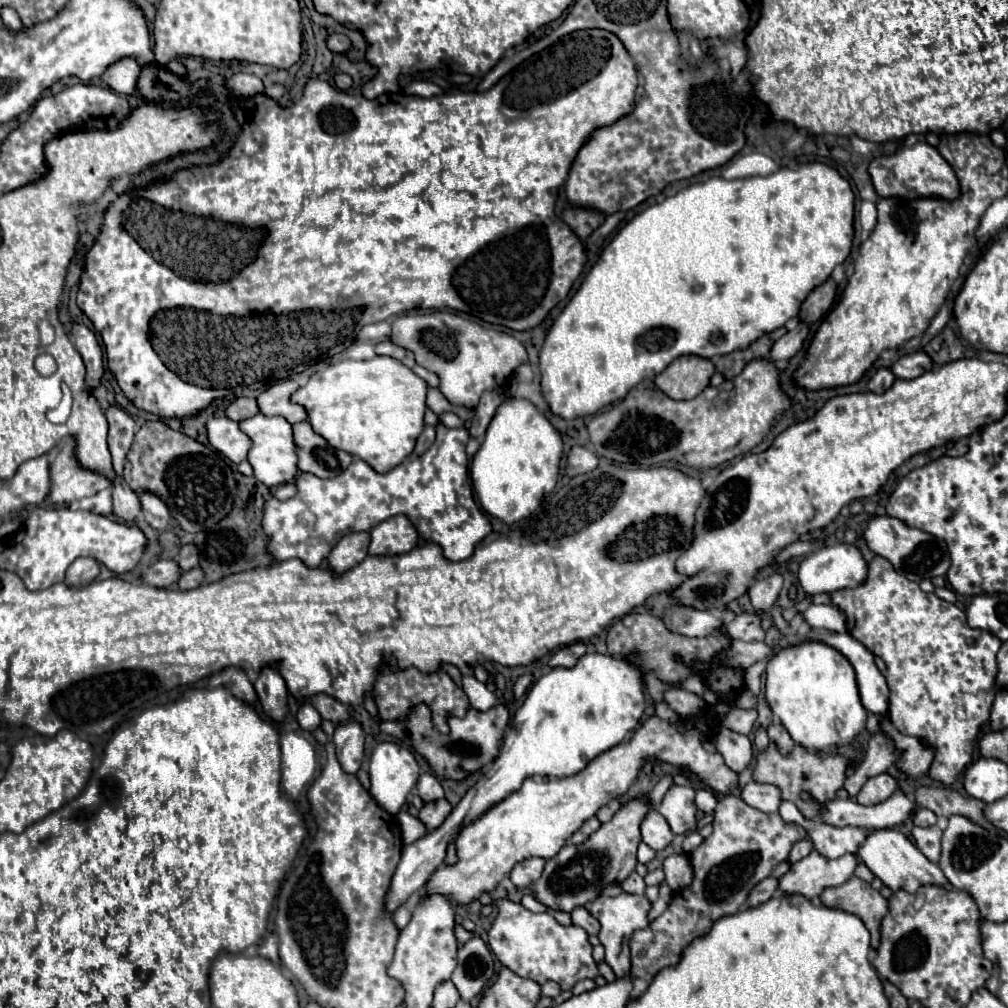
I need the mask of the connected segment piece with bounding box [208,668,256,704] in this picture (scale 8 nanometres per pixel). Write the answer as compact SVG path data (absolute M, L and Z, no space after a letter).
M226 668L226 670L210 676L208 684L210 684L210 688L218 688L218 686L228 688L232 696L236 696L238 700L242 700L246 704L256 702L256 690L250 684L246 672L242 672L240 668Z

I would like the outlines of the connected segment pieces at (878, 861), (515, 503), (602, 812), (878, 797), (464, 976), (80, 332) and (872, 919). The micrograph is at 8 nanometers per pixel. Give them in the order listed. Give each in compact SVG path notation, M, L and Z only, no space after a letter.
M872 830L868 832L864 844L860 844L858 852L856 852L862 862L874 872L874 876L878 876L890 890L898 890L904 888L908 892L916 892L922 884L938 884L944 888L952 888L946 880L946 876L942 874L938 864L932 864L918 848L916 844L912 844L910 838L906 838L902 832L898 830Z
M506 396L498 406L480 450L472 458L472 484L482 508L506 524L530 516L558 482L562 438L550 420L524 398Z
M610 800L604 808L600 808L598 810L598 814L596 814L596 818L600 820L600 822L608 822L614 814L616 814L616 810L620 808L620 802L618 800Z
M884 772L884 774L868 778L868 782L858 792L856 800L860 804L878 804L878 802L884 802L886 798L890 798L896 790L898 790L896 778L892 778L888 772Z
M472 938L468 940L460 950L458 950L458 966L452 974L452 982L458 988L460 996L464 1000L472 1000L476 998L492 980L494 980L496 972L494 972L494 956L490 952L490 948L486 946L486 942L482 938Z
M74 324L72 342L86 364L86 386L94 390L102 378L102 350L96 342L96 336L84 324Z
M852 876L842 886L826 888L820 894L820 900L824 902L824 906L840 908L840 910L856 914L864 922L864 926L868 928L868 932L872 936L872 948L878 948L880 920L888 912L888 902L878 890L874 890L868 882Z

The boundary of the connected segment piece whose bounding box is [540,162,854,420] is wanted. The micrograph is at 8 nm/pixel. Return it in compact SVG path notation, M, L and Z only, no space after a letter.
M812 162L812 164L800 164L796 170L790 170L790 168L782 168L782 170L778 170L778 172L774 172L774 174L770 174L770 176L754 176L754 178L746 178L746 180L724 180L724 178L710 178L710 180L706 180L706 182L702 182L702 184L692 184L696 181L687 182L684 188L677 191L676 196L666 197L663 194L664 202L659 202L662 204L656 204L656 206L650 206L650 208L646 208L642 214L638 214L638 216L634 216L618 234L616 234L616 238L604 248L604 252L602 252L602 256L600 256L600 260L592 266L592 270L586 274L586 278L584 278L584 282L582 282L582 286L578 288L578 294L574 294L572 298L570 298L570 302L566 304L566 308L560 312L560 316L554 320L554 324L552 324L552 328L550 328L550 332L548 332L548 336L546 336L546 342L544 342L544 346L542 346L542 352L540 352L540 372L542 372L542 394L544 394L544 398L546 398L546 402L550 404L550 408L552 408L552 412L554 414L558 414L558 416L562 416L562 418L566 418L566 420L570 420L570 418L578 418L578 416L586 416L586 414L594 414L594 412L598 412L600 408L604 408L606 404L610 404L610 402L616 402L616 400L622 400L640 380L644 380L644 378L648 378L648 376L656 376L656 374L660 374L672 360L676 360L678 356L684 356L684 354L696 354L696 356L702 356L702 358L712 358L712 356L722 356L722 354L728 354L728 352L732 352L732 350L740 350L740 348L746 348L750 342L754 342L756 338L760 338L762 334L768 334L768 332L772 332L772 330L776 330L776 328L780 328L780 326L784 326L790 318L794 318L794 316L798 316L798 310L800 310L800 304L804 302L804 298L816 288L816 286L820 286L820 284L824 284L828 278L830 278L830 274L832 274L832 270L838 266L838 264L842 264L846 258L848 258L848 254L850 254L850 248L852 248L852 236L854 236L854 194L852 194L852 190L850 190L850 184L834 170L834 168L830 168L830 166L826 166L826 164L818 164L818 162Z

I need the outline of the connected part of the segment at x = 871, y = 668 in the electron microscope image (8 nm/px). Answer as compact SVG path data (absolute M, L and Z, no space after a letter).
M808 634L806 640L822 640L834 646L838 652L842 652L856 670L856 682L864 708L872 714L888 712L888 684L884 674L878 670L874 662L874 654L868 648L864 648L850 634L830 634L830 636Z

